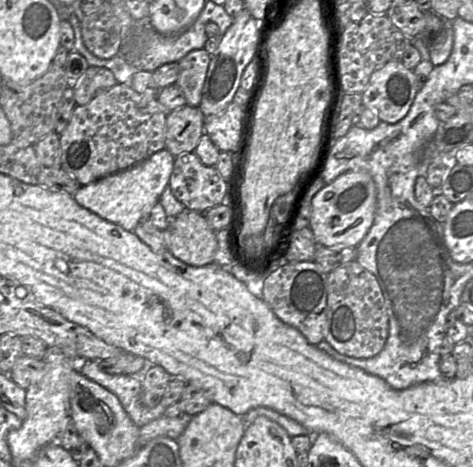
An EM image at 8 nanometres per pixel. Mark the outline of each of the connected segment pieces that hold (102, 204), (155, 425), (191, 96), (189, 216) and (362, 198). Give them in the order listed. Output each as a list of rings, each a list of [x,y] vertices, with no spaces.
[[[165,148],[144,161],[121,172],[110,174],[86,186],[81,186],[73,195],[82,207],[104,220],[133,231],[143,216],[157,203],[173,171],[175,157]]]
[[[163,414],[161,417],[152,420],[140,428],[138,449],[150,440],[161,436],[178,440],[191,419],[192,416],[188,414],[182,414],[179,417],[168,417]]]
[[[206,50],[189,52],[179,62],[179,76],[176,85],[182,90],[186,104],[198,107],[211,56]]]
[[[185,210],[169,219],[164,237],[166,249],[183,263],[194,267],[214,263],[216,232],[209,226],[204,213]]]
[[[349,171],[314,196],[309,228],[321,246],[357,247],[373,225],[376,210],[377,190],[371,175],[365,171]]]

